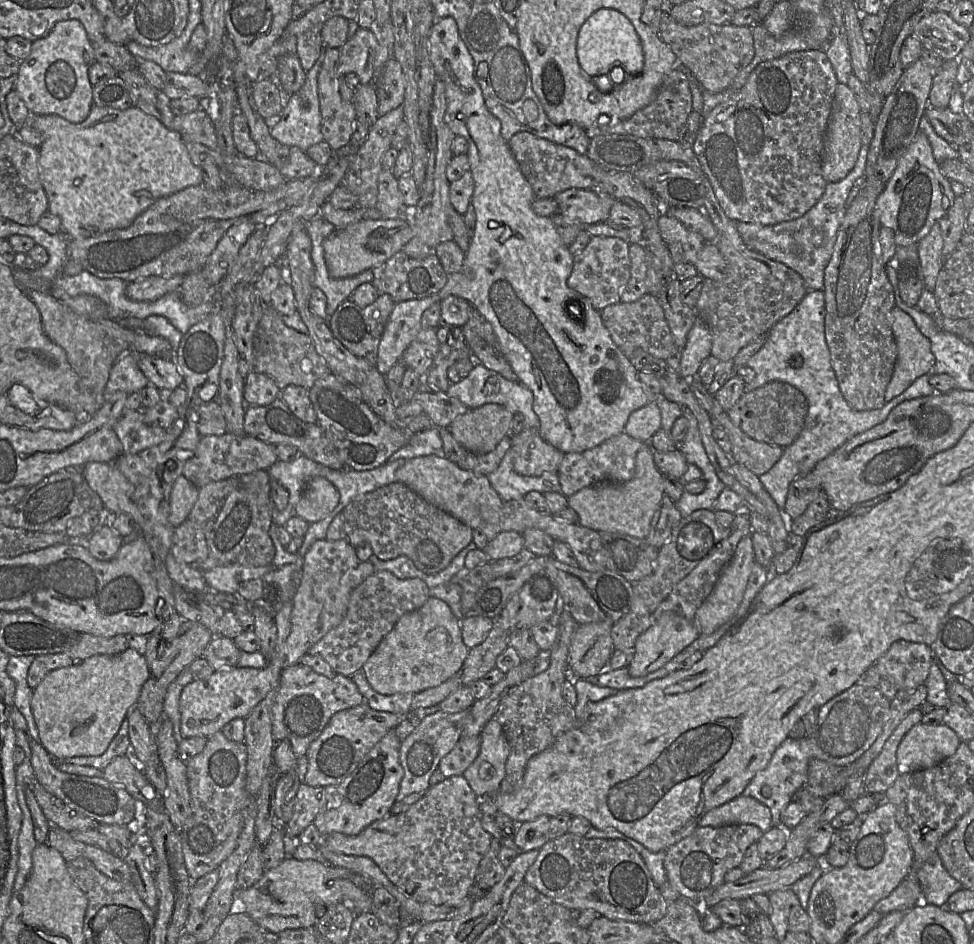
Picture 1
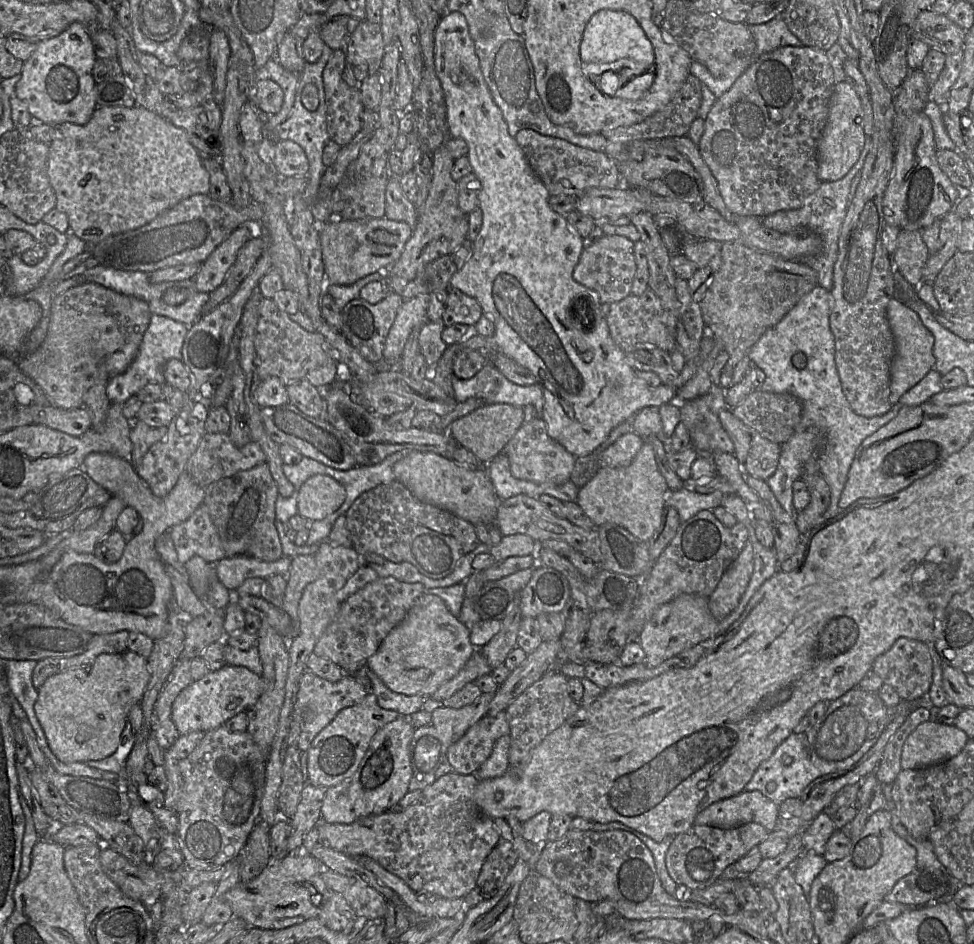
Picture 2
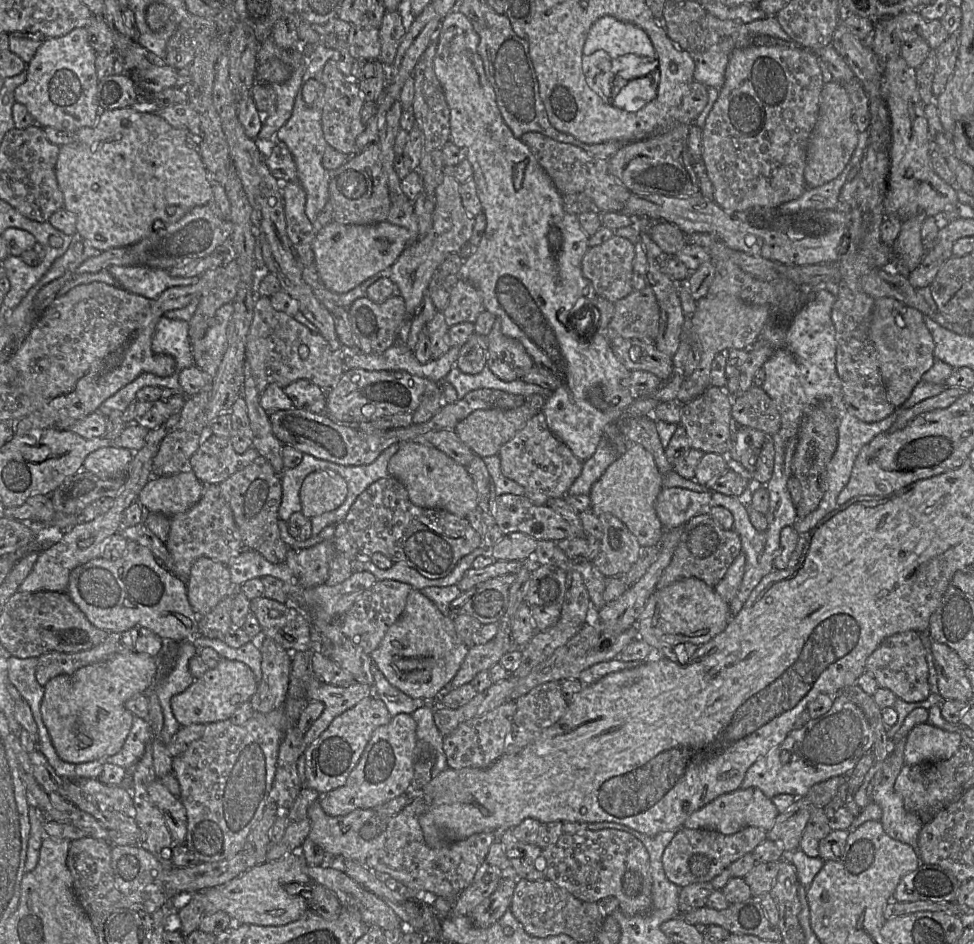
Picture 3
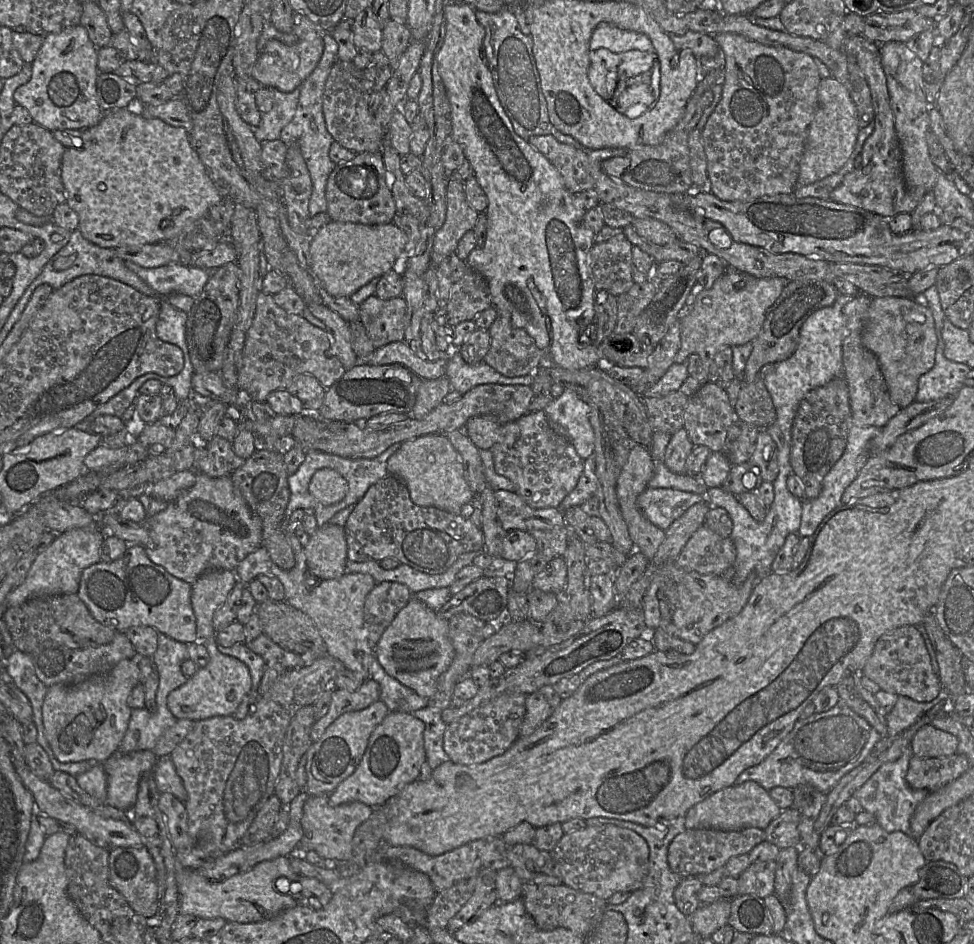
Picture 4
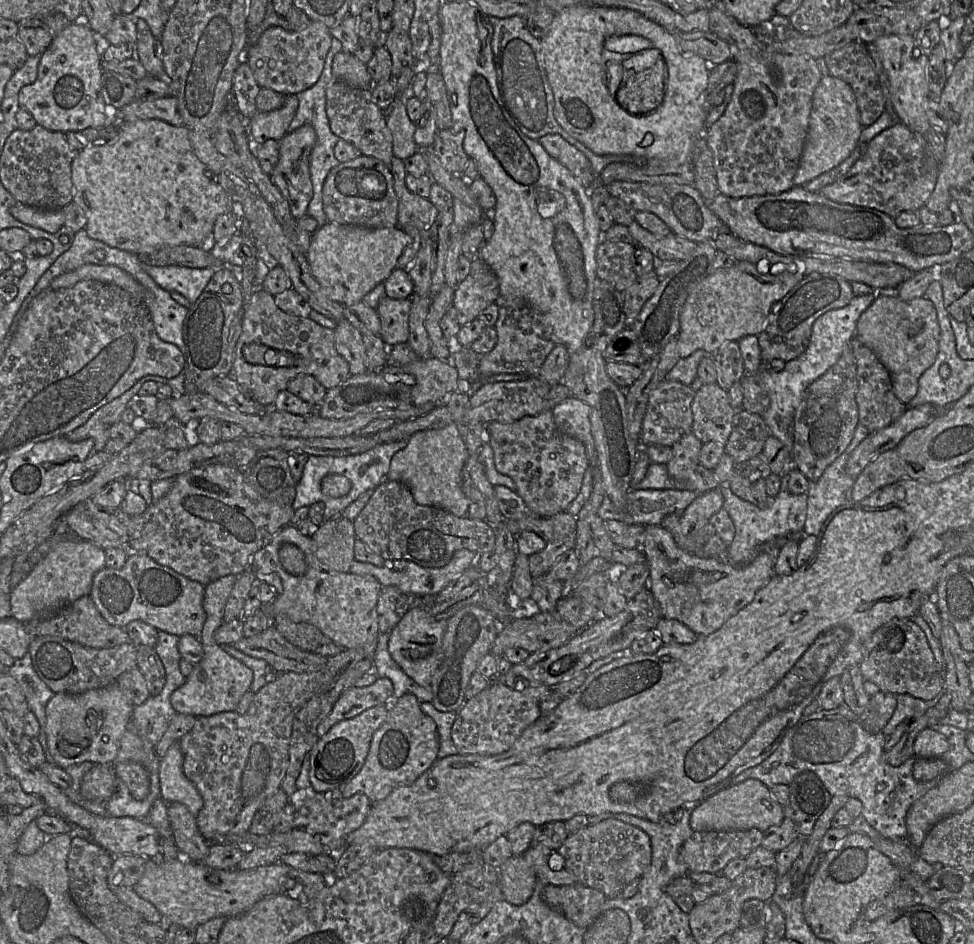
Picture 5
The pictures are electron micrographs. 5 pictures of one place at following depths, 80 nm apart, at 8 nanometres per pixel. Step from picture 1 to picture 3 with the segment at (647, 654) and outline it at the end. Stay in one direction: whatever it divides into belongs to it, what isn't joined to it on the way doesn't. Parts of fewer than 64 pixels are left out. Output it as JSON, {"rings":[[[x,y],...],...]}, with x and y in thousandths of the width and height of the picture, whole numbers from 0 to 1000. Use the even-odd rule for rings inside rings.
{"rings":[[[704,612],[671,625],[655,656],[655,676],[665,681],[671,693],[683,684],[697,681],[720,684],[740,671],[749,656],[749,639],[744,638],[732,622],[717,612]]]}

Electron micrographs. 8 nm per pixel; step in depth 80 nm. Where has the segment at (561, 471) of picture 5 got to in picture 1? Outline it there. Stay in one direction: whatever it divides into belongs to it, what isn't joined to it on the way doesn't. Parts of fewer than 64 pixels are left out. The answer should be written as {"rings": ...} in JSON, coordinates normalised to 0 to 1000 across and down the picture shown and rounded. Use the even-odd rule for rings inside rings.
{"rings":[[[537,454],[533,460],[525,462],[525,475],[529,479],[528,498],[536,504],[555,504],[561,500],[572,500],[579,480],[561,468],[553,457]]]}

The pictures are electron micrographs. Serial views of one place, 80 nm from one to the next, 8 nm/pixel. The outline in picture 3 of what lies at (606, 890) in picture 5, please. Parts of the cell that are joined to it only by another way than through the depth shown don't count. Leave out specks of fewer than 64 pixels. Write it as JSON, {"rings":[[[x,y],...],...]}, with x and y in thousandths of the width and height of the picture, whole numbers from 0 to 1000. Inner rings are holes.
{"rings":[[[603,878],[591,882],[578,882],[570,894],[559,898],[556,904],[562,912],[561,931],[598,954],[613,957],[619,951],[629,949],[636,954],[634,963],[644,970],[660,967],[668,960],[666,904],[660,893],[645,881],[632,878]]]}

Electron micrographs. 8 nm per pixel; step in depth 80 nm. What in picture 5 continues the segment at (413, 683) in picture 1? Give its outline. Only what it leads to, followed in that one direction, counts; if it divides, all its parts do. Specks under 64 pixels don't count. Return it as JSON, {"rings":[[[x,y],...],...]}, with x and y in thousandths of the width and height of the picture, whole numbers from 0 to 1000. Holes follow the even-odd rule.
{"rings":[[[438,643],[421,644],[399,671],[398,689],[408,704],[429,726],[443,728],[454,692],[454,676],[458,657],[446,657]]]}

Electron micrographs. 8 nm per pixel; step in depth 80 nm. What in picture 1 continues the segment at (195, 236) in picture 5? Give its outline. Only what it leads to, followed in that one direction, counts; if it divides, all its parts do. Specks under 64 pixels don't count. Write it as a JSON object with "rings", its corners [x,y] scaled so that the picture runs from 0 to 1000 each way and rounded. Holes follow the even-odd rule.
{"rings":[[[95,111],[90,124],[82,130],[73,130],[59,122],[32,122],[28,131],[40,139],[43,151],[40,157],[40,189],[49,211],[48,225],[57,228],[63,233],[64,245],[70,252],[92,252],[117,243],[126,243],[134,238],[139,231],[165,209],[176,207],[189,199],[202,197],[208,193],[207,181],[198,174],[191,151],[184,139],[172,137],[166,129],[156,122],[134,112],[128,117],[109,112]]]}

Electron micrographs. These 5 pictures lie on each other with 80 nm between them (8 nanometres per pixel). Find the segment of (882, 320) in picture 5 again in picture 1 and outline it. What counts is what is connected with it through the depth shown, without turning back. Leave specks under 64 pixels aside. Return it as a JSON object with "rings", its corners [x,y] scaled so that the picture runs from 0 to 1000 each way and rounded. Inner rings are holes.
{"rings":[[[921,324],[915,329],[915,347],[921,365],[921,381],[910,411],[910,426],[927,416],[945,398],[955,396],[960,386],[955,360],[944,351],[936,336]]]}

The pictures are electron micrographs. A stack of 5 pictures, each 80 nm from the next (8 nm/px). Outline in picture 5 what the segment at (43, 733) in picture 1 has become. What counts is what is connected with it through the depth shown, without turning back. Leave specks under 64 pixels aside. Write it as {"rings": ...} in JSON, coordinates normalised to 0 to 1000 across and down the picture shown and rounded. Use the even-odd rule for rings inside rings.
{"rings":[[[119,722],[85,734],[55,734],[46,750],[47,786],[55,809],[64,815],[85,807],[115,809],[137,753],[137,746]]]}

